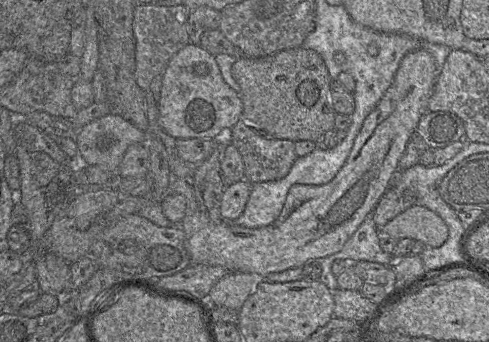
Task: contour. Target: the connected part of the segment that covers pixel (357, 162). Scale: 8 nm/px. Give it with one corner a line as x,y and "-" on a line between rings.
417,49
406,54
392,84
365,118
337,175
324,185
294,184
280,215
268,226
252,229
226,220
213,222
201,211
194,196
180,223
190,265
220,266
229,273
251,273
266,278
271,273
302,267
309,260
341,251
394,182
406,146
421,116
428,112
436,79
436,64
428,51

